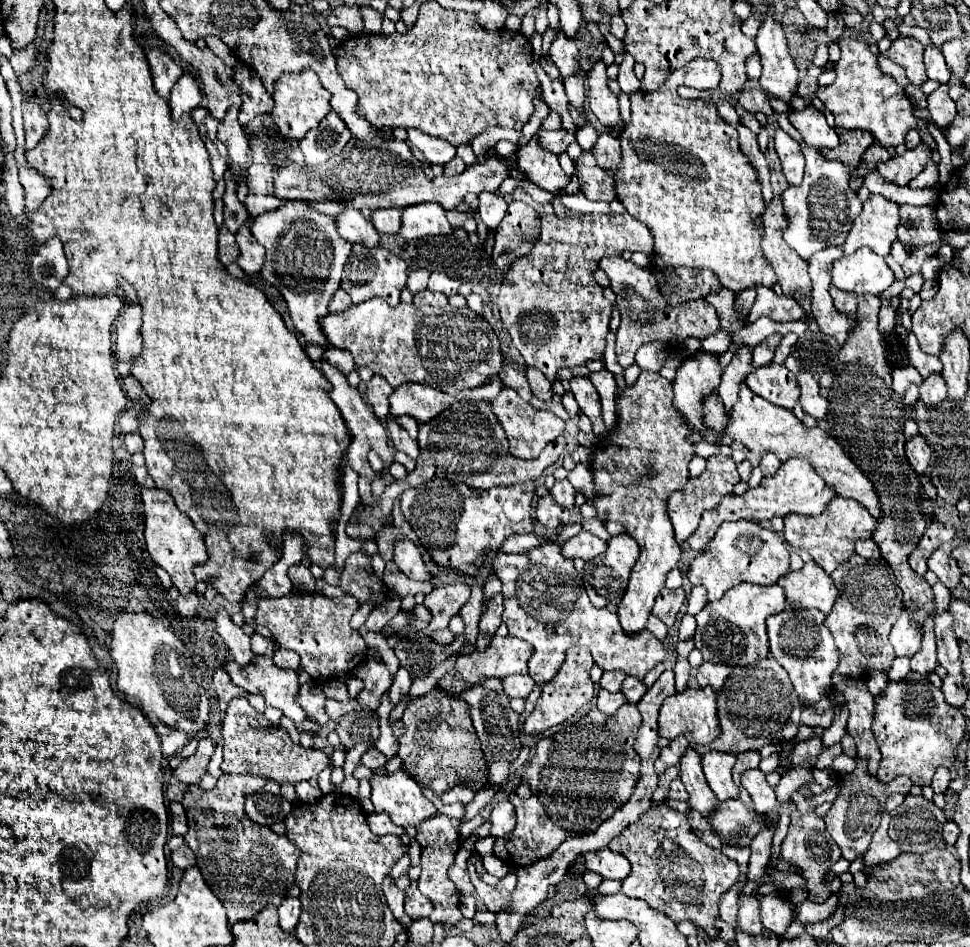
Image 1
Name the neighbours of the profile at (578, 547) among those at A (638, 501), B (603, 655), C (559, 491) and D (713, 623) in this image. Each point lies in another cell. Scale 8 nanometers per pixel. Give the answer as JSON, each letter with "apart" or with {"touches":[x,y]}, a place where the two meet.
{"A":"apart","B":{"touches":[565,556]},"C":"apart","D":"apart"}

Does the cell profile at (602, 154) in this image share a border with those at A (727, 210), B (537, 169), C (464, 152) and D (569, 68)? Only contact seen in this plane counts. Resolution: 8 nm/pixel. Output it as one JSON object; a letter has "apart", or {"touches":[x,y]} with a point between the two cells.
{"A":{"touches":[620,154]},"B":"apart","C":"apart","D":"apart"}

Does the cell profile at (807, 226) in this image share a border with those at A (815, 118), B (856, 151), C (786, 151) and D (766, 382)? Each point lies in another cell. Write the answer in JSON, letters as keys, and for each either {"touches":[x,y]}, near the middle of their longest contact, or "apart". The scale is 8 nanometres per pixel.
{"A":{"touches":[812,146]},"B":{"touches":[835,160]},"C":{"touches":[803,168]},"D":"apart"}

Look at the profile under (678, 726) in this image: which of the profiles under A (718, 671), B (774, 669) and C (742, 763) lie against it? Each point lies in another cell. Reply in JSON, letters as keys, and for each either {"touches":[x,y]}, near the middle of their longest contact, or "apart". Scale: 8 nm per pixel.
{"A":{"touches":[711,687]},"B":{"touches":[718,722]},"C":"apart"}

